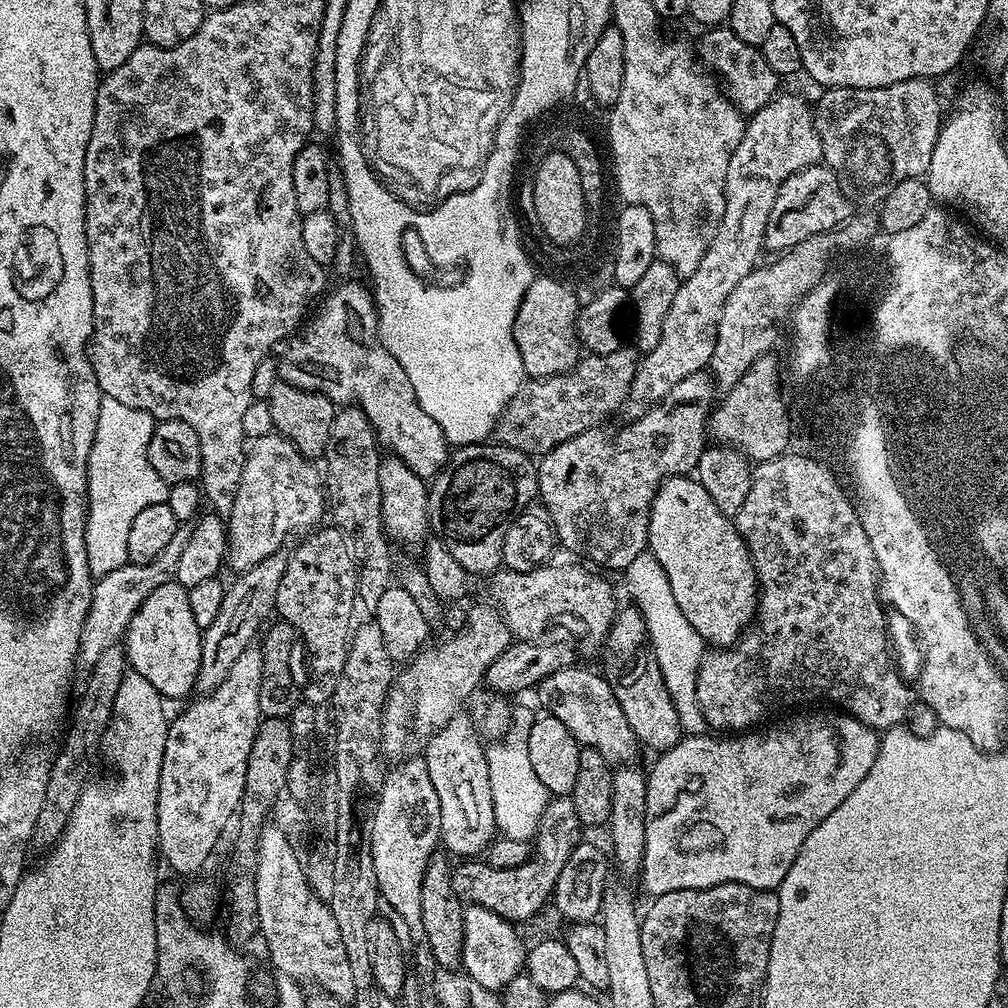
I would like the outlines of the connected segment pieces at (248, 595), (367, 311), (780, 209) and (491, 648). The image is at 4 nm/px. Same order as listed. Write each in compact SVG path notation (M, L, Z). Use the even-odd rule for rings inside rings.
M281 550L270 558L262 558L258 566L250 566L250 570L239 573L233 584L229 583L224 590L222 606L214 622L203 629L200 641L202 642L202 662L198 666L198 678L195 691L200 694L213 692L222 682L226 682L226 674L238 662L242 652L253 647L252 640L261 635L262 629L273 619L276 612L278 586L282 586L282 574L286 574L289 553Z
M340 282L333 292L331 289L315 309L316 317L314 312L303 325L304 337L296 356L316 368L294 369L289 376L287 373L287 383L321 392L337 406L358 406L372 424L377 441L391 455L401 459L414 474L435 478L450 455L446 434L422 410L406 370L381 340L373 293L365 285L364 289L360 284L348 283L352 282Z
M814 163L794 173L776 195L774 206L770 209L770 222L766 222L764 248L767 251L783 254L798 246L814 234L830 232L840 225L848 223L854 216L854 205L846 198L835 172L825 168L823 163Z
M480 604L477 608L469 607L462 627L455 634L449 635L449 640L444 641L437 648L425 647L417 652L410 662L401 667L404 668L401 672L399 669L398 675L392 681L392 688L388 691L388 704L391 706L384 711L384 739L382 744L387 755L389 752L392 756L398 756L396 758L403 757L405 755L403 752L412 744L412 732L416 736L428 738L439 728L444 728L446 722L450 722L450 718L457 715L458 709L461 709L458 707L463 704L464 700L471 698L472 691L478 686L481 687L490 662L494 662L494 658L498 658L498 654L502 654L502 650L506 650L514 643L512 631L509 630L504 617L495 607L485 604Z

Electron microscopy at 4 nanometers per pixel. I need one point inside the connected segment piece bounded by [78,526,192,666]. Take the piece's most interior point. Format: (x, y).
(116, 596)

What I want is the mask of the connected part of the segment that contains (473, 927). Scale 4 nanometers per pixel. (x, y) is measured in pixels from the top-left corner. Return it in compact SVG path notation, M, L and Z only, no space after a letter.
M468 904L464 910L464 941L462 942L462 968L474 982L486 990L499 993L506 985L521 975L526 968L526 944L516 933L517 925L477 904Z

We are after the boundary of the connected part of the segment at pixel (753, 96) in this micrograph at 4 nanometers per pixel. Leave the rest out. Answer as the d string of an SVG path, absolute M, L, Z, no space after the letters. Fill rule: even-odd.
M712 26L708 33L695 45L694 51L703 67L716 77L729 102L745 114L762 110L781 91L782 78L770 70L766 58L762 58L759 47L750 42L742 42L738 34L727 26Z

